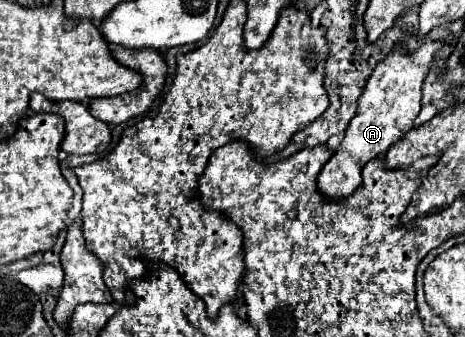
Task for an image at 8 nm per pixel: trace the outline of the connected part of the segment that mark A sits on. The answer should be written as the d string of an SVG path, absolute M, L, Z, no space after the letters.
M425 42L417 52L407 52L403 46L397 46L385 60L375 66L359 98L357 114L347 126L339 150L329 158L317 178L319 192L325 198L341 200L349 196L361 184L361 168L369 160L385 156L395 142L413 130L413 120L421 110L421 84L429 72L433 54L439 48L441 42Z

